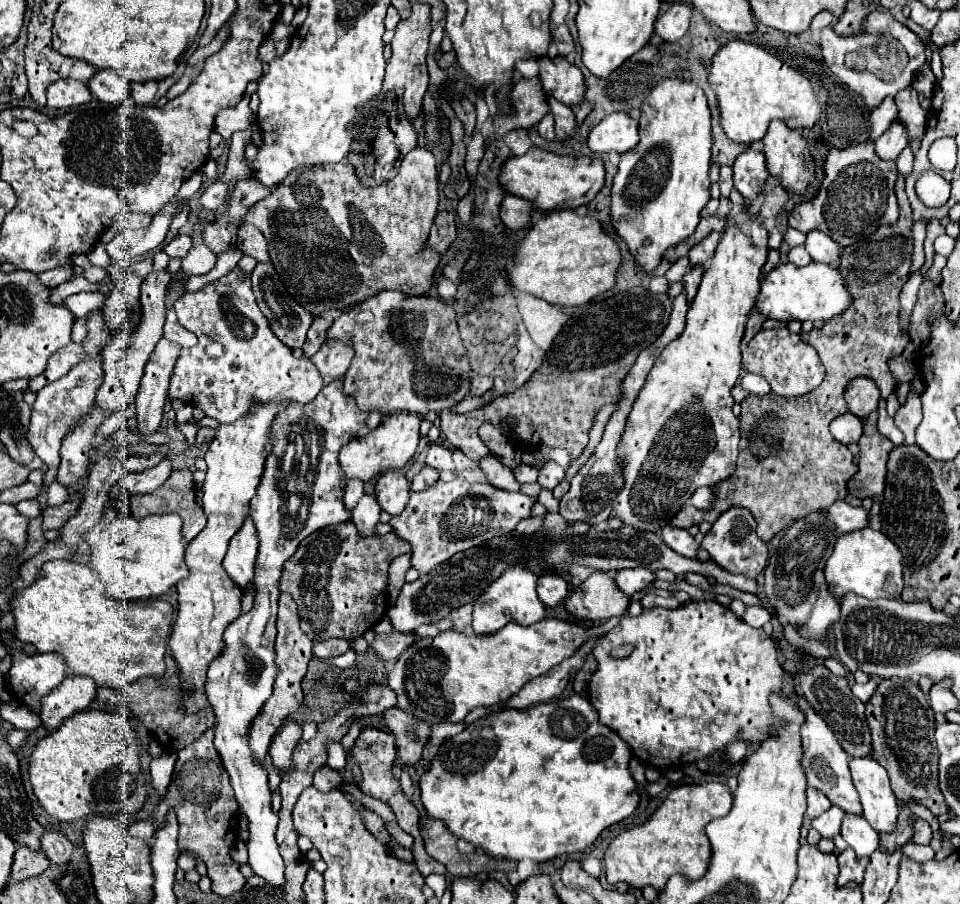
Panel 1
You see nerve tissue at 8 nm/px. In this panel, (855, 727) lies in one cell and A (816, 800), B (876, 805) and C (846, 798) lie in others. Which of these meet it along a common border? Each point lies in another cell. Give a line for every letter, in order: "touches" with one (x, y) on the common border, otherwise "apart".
A: apart
B: touches (860, 756)
C: touches (827, 725)

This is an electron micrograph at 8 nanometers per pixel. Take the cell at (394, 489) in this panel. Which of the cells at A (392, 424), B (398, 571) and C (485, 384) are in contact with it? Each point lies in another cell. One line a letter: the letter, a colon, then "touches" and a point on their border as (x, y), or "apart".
A: touches (388, 470)
B: apart
C: apart

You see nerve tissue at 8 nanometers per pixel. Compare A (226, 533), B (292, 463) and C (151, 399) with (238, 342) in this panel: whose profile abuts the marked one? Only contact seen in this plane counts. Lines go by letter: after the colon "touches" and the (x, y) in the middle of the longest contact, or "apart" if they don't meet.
A: touches (252, 410)
B: touches (306, 402)
C: touches (173, 372)

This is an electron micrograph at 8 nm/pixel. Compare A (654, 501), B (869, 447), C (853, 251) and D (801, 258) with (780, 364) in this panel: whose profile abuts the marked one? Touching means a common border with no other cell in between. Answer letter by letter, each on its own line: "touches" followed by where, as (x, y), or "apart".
A: touches (740, 357)
B: apart
C: touches (821, 381)
D: apart

